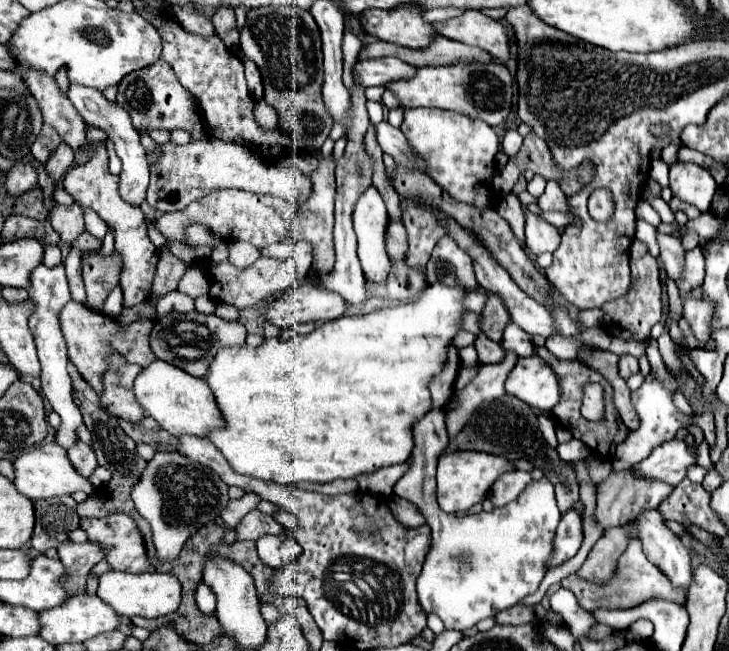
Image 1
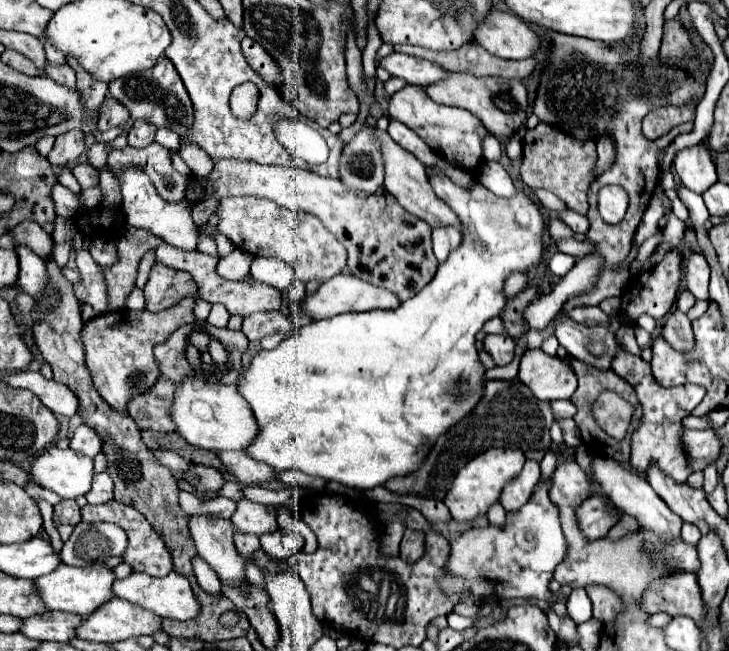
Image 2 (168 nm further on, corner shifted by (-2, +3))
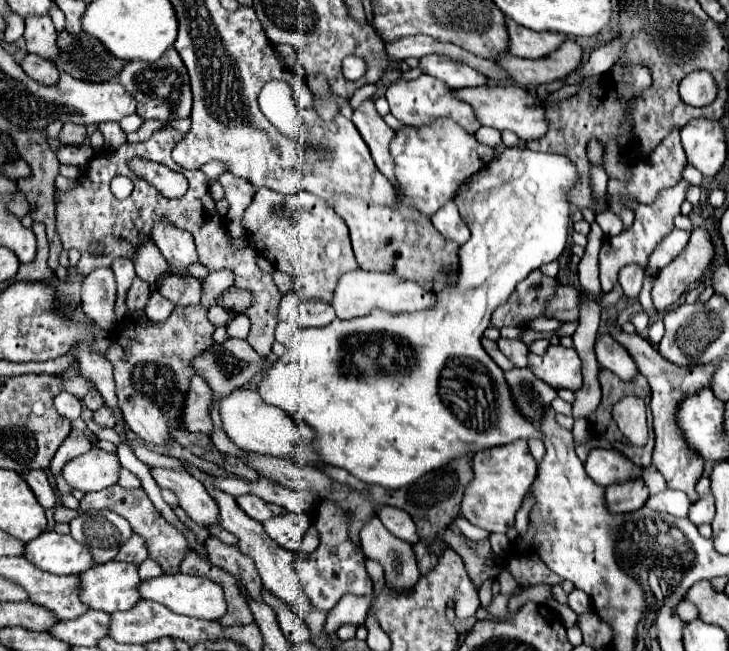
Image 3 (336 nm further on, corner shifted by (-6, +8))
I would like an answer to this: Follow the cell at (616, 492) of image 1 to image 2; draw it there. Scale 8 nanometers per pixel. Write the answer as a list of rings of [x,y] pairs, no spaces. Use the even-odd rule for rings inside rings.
[[[620,350],[612,362],[612,370],[626,378],[636,394],[638,394],[638,400],[644,408],[644,418],[642,418],[642,424],[636,428],[634,436],[632,436],[632,468],[644,476],[646,474],[646,468],[650,464],[650,460],[658,460],[658,466],[670,474],[676,482],[686,482],[688,476],[692,474],[692,466],[690,466],[690,460],[686,458],[686,452],[684,452],[684,444],[682,444],[682,432],[684,432],[684,424],[682,420],[686,416],[690,416],[690,410],[694,410],[700,400],[704,398],[706,394],[706,388],[704,386],[694,386],[694,384],[686,384],[686,386],[676,386],[676,388],[664,388],[660,386],[654,376],[652,376],[652,370],[650,370],[650,364],[646,360],[642,360],[640,356],[634,356],[634,354],[628,354],[624,350]]]

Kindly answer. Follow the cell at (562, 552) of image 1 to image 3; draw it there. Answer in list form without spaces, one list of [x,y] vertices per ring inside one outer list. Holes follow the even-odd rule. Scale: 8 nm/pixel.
[[[642,479],[628,481],[628,483],[616,483],[606,487],[606,507],[610,513],[630,513],[644,505],[648,499],[648,489]]]

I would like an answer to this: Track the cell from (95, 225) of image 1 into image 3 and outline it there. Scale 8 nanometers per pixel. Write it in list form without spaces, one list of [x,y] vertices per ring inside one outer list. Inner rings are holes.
[[[88,143],[66,145],[66,147],[60,147],[58,151],[58,161],[64,165],[72,165],[72,167],[82,167],[82,163],[88,163],[92,157],[94,157],[94,151]]]

